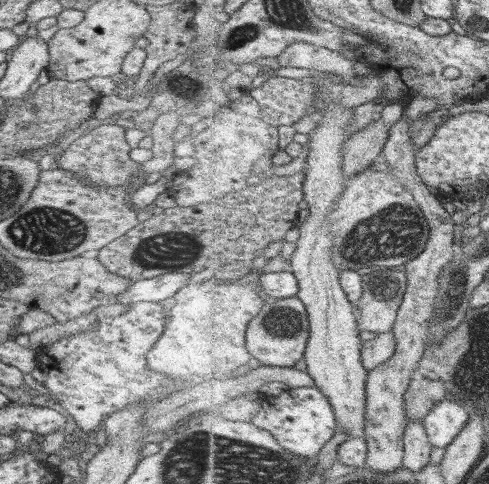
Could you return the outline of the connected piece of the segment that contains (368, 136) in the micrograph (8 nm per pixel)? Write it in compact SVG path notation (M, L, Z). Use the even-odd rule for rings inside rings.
M379 118L355 132L346 142L343 164L343 176L346 179L365 171L377 156L382 155L390 137L390 127Z

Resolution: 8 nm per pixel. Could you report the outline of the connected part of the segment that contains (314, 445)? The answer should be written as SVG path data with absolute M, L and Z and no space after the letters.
M315 384L309 387L288 389L274 397L264 397L262 409L257 413L255 424L270 430L277 442L289 452L303 459L315 460L339 428L333 405L327 395Z

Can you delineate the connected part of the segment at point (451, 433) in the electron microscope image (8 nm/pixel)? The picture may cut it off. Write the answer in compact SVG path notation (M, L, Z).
M446 397L429 410L422 421L427 429L433 446L447 448L466 428L470 420L471 411L465 410L463 404Z

